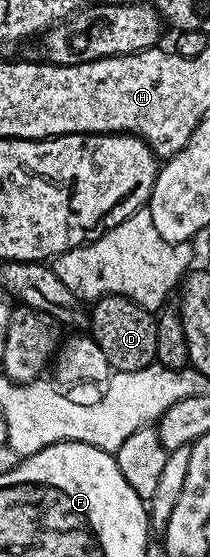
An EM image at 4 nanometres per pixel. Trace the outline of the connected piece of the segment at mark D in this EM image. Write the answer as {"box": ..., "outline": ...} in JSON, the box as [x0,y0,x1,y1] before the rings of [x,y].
{"box":[88,294,157,372],"outline":[[[118,294],[96,299],[92,306],[88,315],[88,329],[99,348],[103,348],[103,356],[107,356],[114,371],[135,372],[157,362],[157,318],[150,311],[144,310],[138,302]]]}

